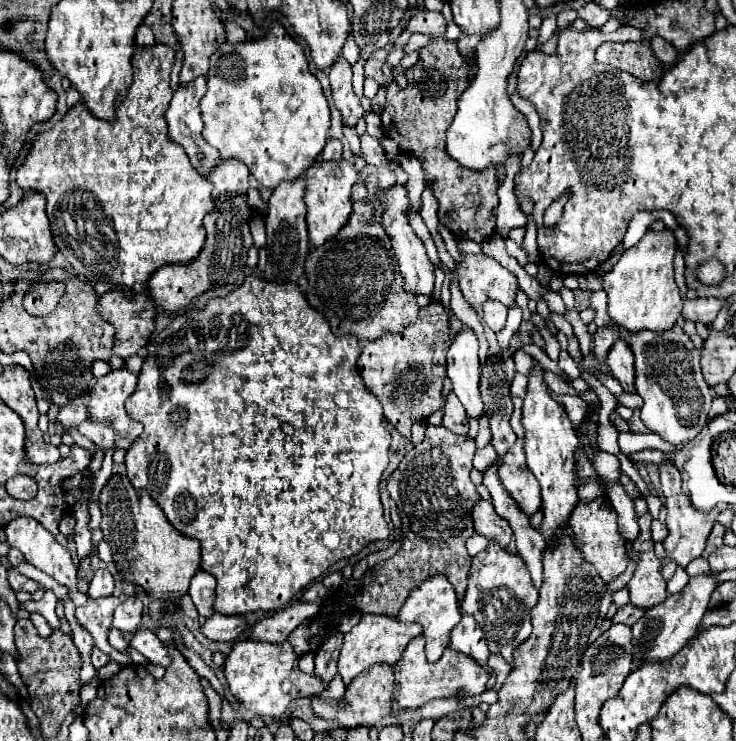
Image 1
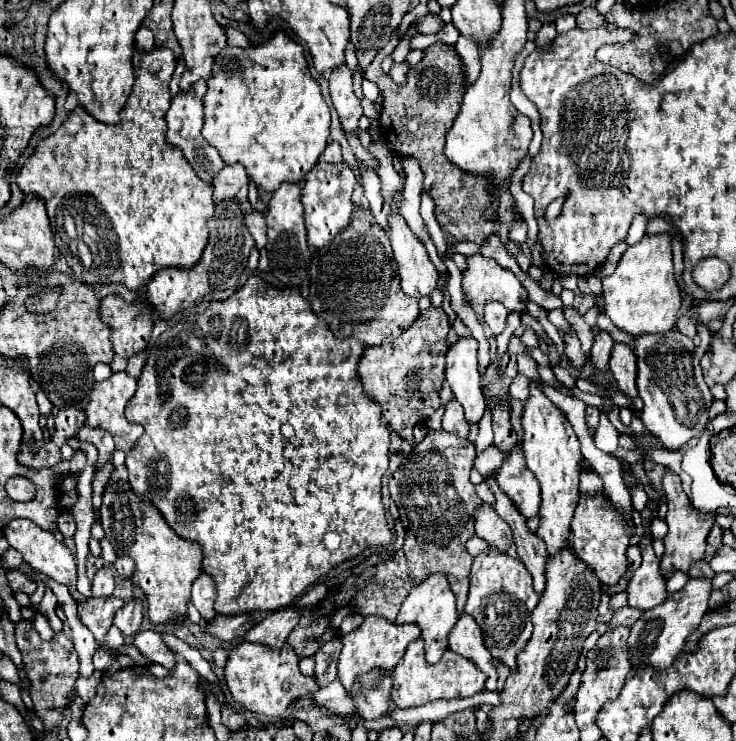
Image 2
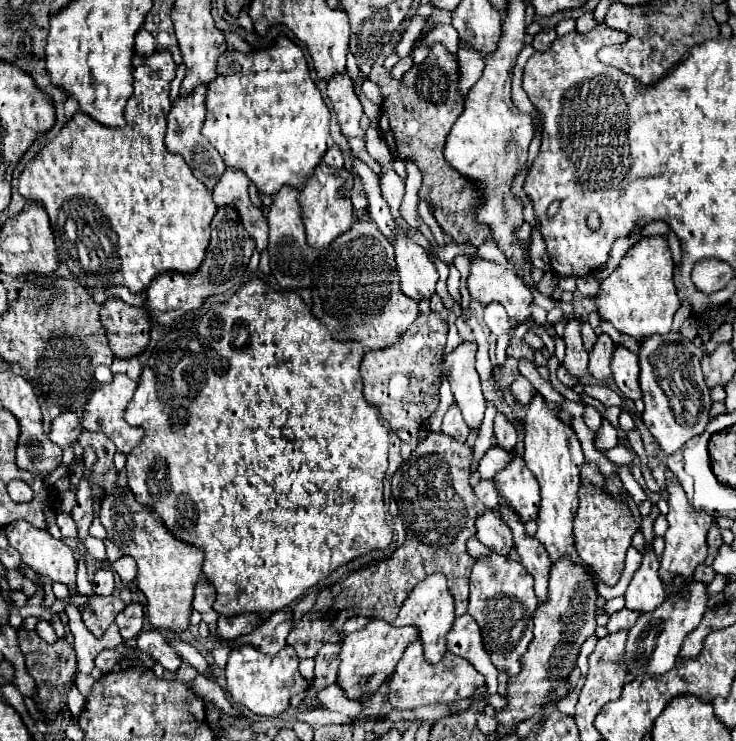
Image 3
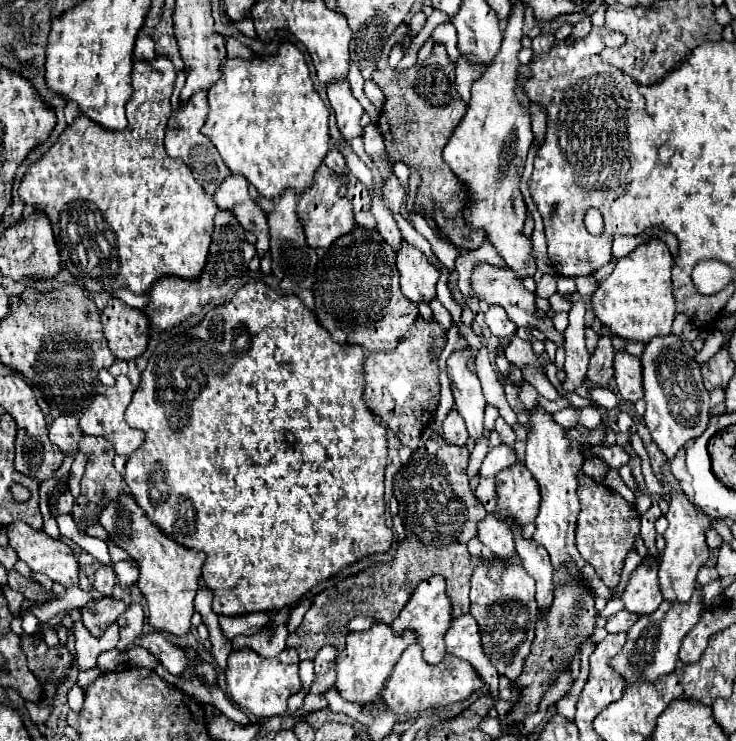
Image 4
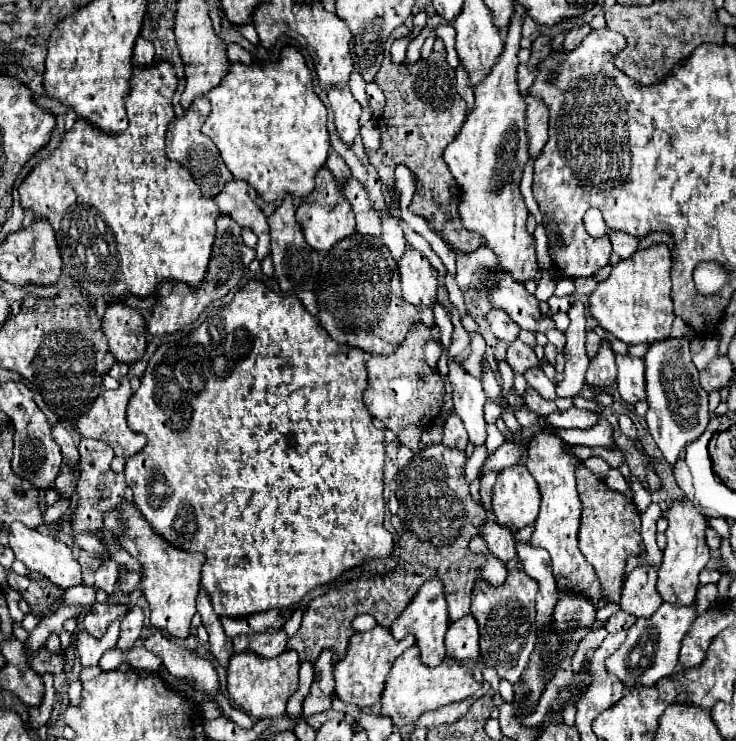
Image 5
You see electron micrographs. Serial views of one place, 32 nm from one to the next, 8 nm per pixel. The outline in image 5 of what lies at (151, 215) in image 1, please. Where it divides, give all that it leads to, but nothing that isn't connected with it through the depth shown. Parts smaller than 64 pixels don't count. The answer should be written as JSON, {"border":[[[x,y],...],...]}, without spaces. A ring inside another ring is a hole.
{"border":[[[154,62],[148,68],[134,68],[132,80],[130,80],[130,94],[126,98],[126,114],[128,114],[130,126],[122,134],[104,134],[104,132],[96,130],[94,126],[88,126],[88,122],[78,120],[74,124],[74,128],[64,134],[62,142],[50,154],[50,158],[40,162],[18,188],[22,208],[32,210],[34,220],[48,220],[48,224],[54,228],[54,234],[56,234],[56,240],[58,240],[58,246],[60,246],[60,254],[62,254],[62,260],[64,260],[64,272],[82,288],[82,292],[86,296],[102,298],[106,304],[124,302],[126,294],[136,296],[136,298],[154,296],[158,286],[164,284],[164,282],[182,282],[182,284],[188,284],[190,288],[198,288],[204,282],[204,276],[206,276],[206,268],[208,268],[208,262],[210,262],[210,256],[212,256],[212,244],[214,244],[214,238],[216,238],[216,218],[220,216],[220,212],[218,212],[214,200],[204,198],[200,194],[200,188],[192,180],[190,172],[186,172],[178,162],[172,162],[172,160],[166,158],[164,140],[166,140],[168,124],[174,120],[172,96],[176,92],[176,86],[178,86],[178,80],[176,80],[176,74],[174,74],[174,66],[170,62]]]}

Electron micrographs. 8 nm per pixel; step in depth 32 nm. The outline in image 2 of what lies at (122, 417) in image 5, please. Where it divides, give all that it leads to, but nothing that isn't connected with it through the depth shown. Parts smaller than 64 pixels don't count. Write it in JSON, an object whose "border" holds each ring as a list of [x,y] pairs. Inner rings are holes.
{"border":[[[116,372],[106,382],[96,382],[96,386],[94,386],[94,390],[92,390],[92,394],[84,406],[84,410],[86,410],[86,422],[84,424],[112,432],[116,448],[124,450],[124,452],[130,452],[134,448],[136,440],[144,432],[144,428],[140,428],[140,424],[130,424],[124,416],[124,408],[126,408],[128,400],[134,396],[134,392],[136,392],[136,380],[130,378],[126,372]]]}

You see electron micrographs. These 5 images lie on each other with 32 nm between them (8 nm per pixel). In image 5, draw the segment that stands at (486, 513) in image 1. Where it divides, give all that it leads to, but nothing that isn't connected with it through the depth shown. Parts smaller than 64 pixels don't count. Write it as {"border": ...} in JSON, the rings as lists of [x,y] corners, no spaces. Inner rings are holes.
{"border":[[[488,520],[488,522],[482,526],[482,532],[484,532],[484,538],[486,538],[488,550],[490,550],[498,560],[502,560],[504,564],[508,564],[510,560],[516,558],[516,544],[514,544],[512,532],[510,532],[508,528],[494,524],[494,520]]]}

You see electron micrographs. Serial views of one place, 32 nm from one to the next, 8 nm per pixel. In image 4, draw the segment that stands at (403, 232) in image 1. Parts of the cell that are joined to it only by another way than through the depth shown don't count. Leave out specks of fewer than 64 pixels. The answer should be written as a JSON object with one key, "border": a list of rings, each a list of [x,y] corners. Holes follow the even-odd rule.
{"border":[[[408,242],[398,252],[398,272],[402,294],[414,304],[430,304],[436,298],[436,282],[440,272],[428,262],[428,258]]]}

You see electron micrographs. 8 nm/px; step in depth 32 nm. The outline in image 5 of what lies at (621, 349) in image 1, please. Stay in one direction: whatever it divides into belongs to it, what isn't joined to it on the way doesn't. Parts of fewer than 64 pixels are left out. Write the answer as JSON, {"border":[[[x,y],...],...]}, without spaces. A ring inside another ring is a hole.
{"border":[[[616,354],[618,364],[618,392],[624,402],[636,404],[638,400],[646,400],[644,388],[644,360],[634,356]]]}

